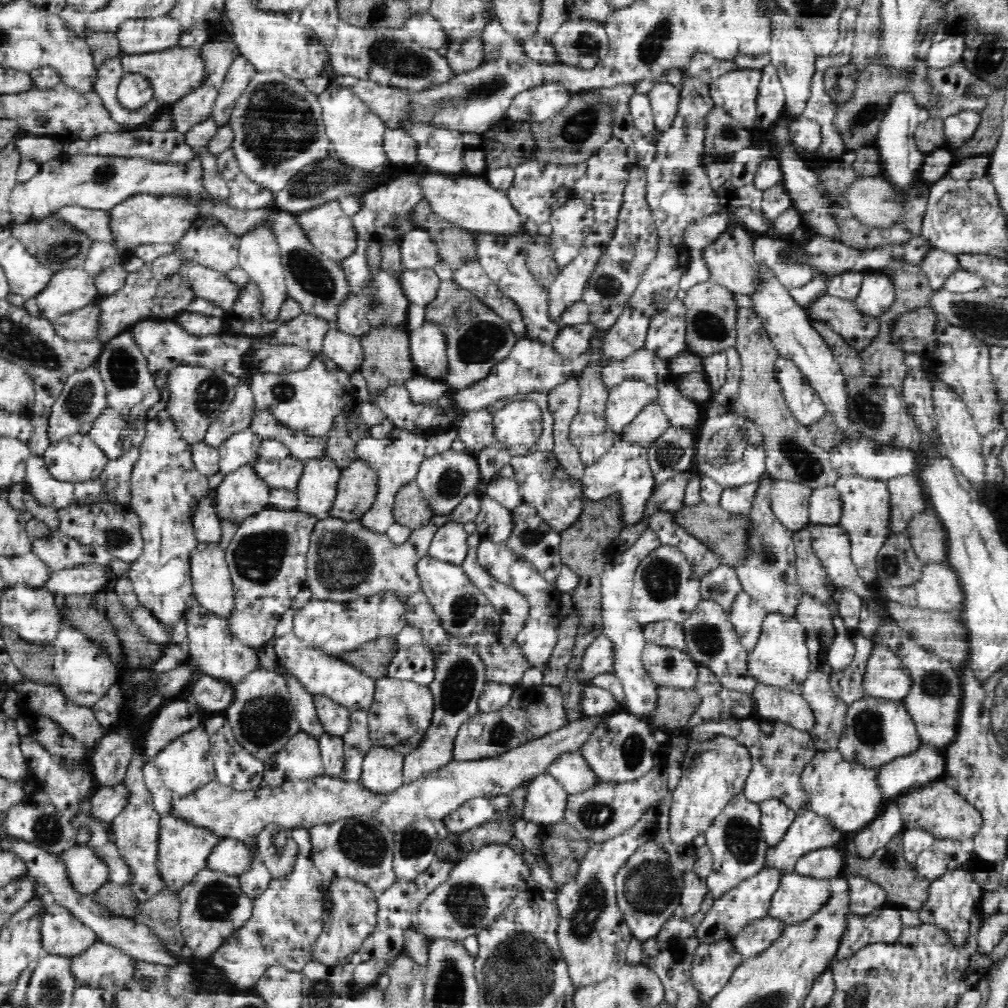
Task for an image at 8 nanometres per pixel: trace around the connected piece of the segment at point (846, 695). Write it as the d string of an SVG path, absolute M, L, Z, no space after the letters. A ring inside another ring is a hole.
M858 630L851 631L849 637L854 647L850 662L839 669L831 668L829 674L832 692L847 705L864 697L862 675L865 673L873 649L873 644Z

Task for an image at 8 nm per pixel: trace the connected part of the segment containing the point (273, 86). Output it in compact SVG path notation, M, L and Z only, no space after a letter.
M258 72L254 75L254 78L250 81L250 84L246 87L246 90L241 94L241 98L237 101L236 107L230 116L229 123L230 130L233 132L233 139L229 146L229 151L232 153L234 160L238 163L239 169L246 175L248 180L255 182L260 188L264 190L269 190L274 195L285 188L286 184L290 180L290 177L295 174L295 172L308 164L314 159L324 156L325 152L329 148L329 138L325 133L325 126L323 123L322 108L318 103L317 95L312 93L304 85L302 81L294 80L293 78L288 78L284 76L281 72Z

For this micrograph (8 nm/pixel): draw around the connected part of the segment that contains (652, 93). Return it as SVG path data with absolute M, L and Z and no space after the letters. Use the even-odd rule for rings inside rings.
M668 78L656 80L646 94L653 111L656 127L660 129L660 132L668 130L674 124L676 114L682 105L682 95L680 94L681 91Z

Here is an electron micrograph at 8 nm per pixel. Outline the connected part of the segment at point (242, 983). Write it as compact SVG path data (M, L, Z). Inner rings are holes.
M298 851L294 864L289 873L274 877L266 890L253 899L251 918L236 933L226 938L226 942L218 948L208 963L218 965L226 975L232 979L238 991L250 990L258 979L271 966L284 965L292 970L299 971L307 962L311 961L311 950L315 940L322 932L325 918L325 894L327 880L320 873L311 856Z

